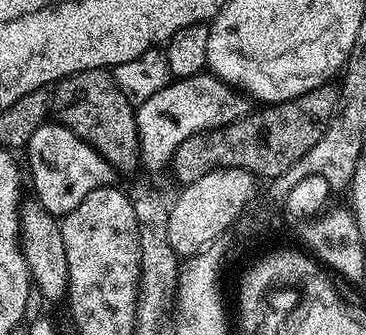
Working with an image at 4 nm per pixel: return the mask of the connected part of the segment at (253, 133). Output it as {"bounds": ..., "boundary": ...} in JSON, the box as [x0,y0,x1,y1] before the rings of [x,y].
{"bounds":[170,84,337,184],"boundary":[[[325,84],[297,98],[258,108],[262,110],[253,109],[245,118],[213,130],[202,130],[182,140],[172,157],[170,171],[180,184],[202,180],[206,172],[222,168],[242,168],[257,179],[274,180],[294,168],[294,164],[322,140],[322,132],[326,132],[330,120],[336,115],[337,105],[337,87]]]}

